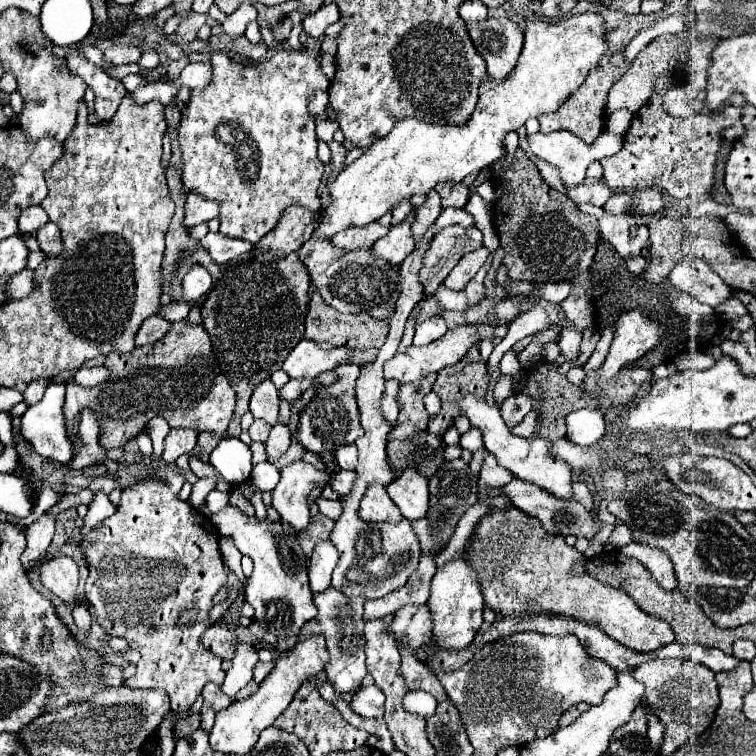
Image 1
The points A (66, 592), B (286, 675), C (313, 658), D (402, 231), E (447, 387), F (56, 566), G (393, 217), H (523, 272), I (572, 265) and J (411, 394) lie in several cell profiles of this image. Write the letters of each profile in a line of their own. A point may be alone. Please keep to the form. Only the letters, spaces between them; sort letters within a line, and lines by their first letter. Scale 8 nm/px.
A F
B C
D
E
G
H I
J

